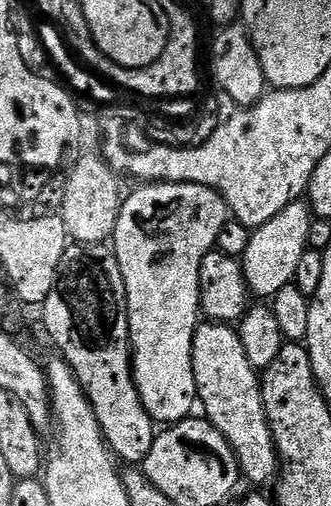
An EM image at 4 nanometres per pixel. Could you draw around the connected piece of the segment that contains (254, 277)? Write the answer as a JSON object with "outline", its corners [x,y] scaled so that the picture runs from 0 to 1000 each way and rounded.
{"outline":[[[891,397],[846,413],[822,437],[764,451],[749,492],[725,512],[758,585],[779,589],[782,583],[792,589],[782,593],[813,595],[834,579],[846,579],[846,571],[858,571],[858,563],[888,557],[906,508],[918,508],[931,492],[931,445],[940,431],[934,407],[921,399]]]}

